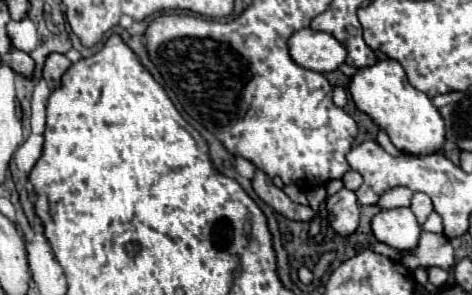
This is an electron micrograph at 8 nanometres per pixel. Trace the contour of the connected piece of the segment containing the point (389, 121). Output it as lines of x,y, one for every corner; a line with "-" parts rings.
380,60
376,66
370,66
370,68
360,68
356,72
356,76
352,78
350,82
350,94
352,94
352,100
356,102
358,110
362,110
364,114
368,114
382,130
388,132
392,144
400,150
404,150
406,154
412,154
412,156
430,156
434,152
440,152
444,148
444,142
446,142
446,126
444,126
444,120
438,112
438,108
432,104
432,100
416,90
408,78
406,78
406,72
404,68
396,62
396,60

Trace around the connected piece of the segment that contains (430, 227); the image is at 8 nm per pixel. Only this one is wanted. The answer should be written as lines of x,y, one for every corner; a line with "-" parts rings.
432,212
430,216
428,216
428,220
424,222
424,226
422,226
426,232
436,232
436,234
440,234
442,232
442,218
440,218
440,214
438,212

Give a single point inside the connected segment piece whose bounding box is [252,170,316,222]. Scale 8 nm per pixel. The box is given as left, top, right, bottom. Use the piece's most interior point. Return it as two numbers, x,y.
269,193

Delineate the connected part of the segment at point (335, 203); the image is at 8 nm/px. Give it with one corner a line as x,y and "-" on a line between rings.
342,188
338,194
330,196
326,200
328,206
328,220
330,226
340,234
348,236
354,234
360,226
360,206
356,200
356,194
348,188

